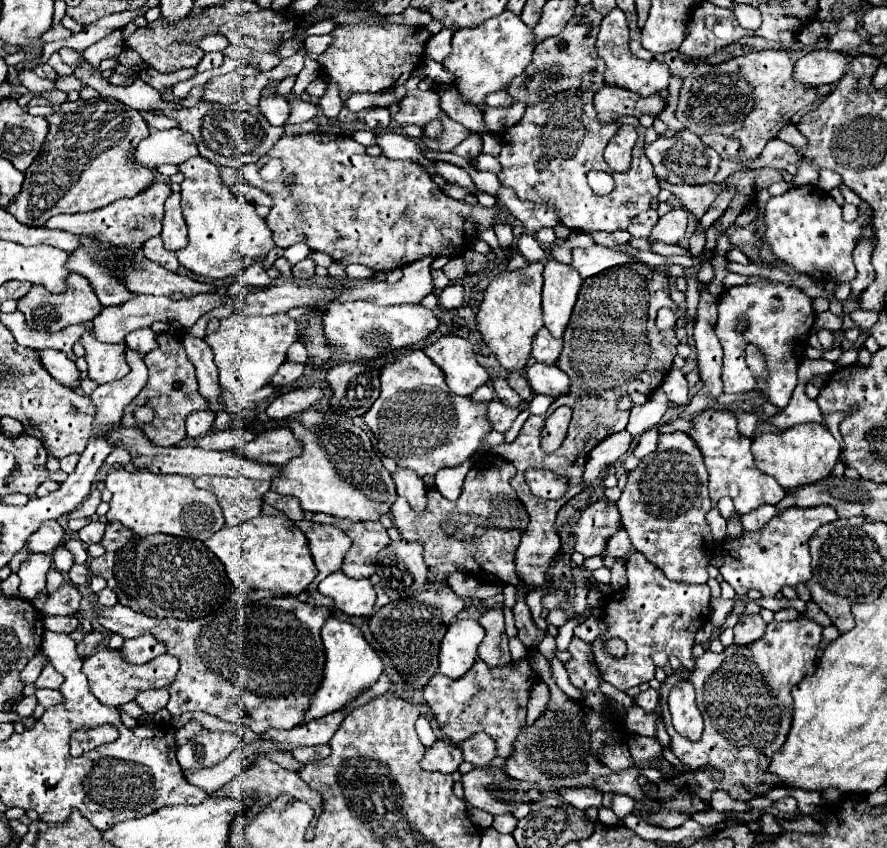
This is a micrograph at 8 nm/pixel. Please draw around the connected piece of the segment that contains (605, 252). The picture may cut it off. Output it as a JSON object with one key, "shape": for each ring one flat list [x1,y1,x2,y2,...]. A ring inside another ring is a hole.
{"shape":[[593,244,589,248,575,248,571,254,573,254,571,266,581,274,581,278,589,278,611,266,619,266,635,260,627,254,621,254,617,250,611,250,599,244]]}

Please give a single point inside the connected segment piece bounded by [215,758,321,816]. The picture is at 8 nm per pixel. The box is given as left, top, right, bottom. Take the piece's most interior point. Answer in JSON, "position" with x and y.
{"position":[266,779]}

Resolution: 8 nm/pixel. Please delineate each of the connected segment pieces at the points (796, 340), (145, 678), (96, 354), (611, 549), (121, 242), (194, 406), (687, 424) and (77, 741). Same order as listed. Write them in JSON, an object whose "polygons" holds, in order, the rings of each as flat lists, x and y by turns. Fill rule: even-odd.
{"polygons":[[[757,280,743,286,733,286,721,294,719,300,719,318,717,318,717,338,723,346,723,390,725,392,747,392,751,390,751,372,745,364,745,346,755,344,767,358,771,376,765,382,765,394,769,402,779,408,789,404,789,396,797,386,795,366,805,358,807,340,815,324,815,312,811,298,801,292,797,286,783,282],[745,320,745,328,737,330,739,322]],[[107,646,107,648,83,658,83,674,89,680,89,688,91,688,93,696,101,704,111,704,111,706,131,702,143,690,169,686,175,680,177,672,179,672,179,660,171,654,161,654,155,660,151,660,149,664,129,664,121,650,111,650]],[[93,328,87,330,79,342,85,348,85,360,89,364,89,378,105,384,123,378,129,372,129,364,125,364,125,346,123,344,105,344,93,336]],[[619,528,609,540,607,540,607,548,603,552,603,556,611,556,611,558,623,558,627,556,631,550,631,542,629,536,623,528]],[[155,182,135,198,123,198,117,200,101,210,85,212,85,214,59,214,45,222,47,228,53,230,67,230,73,234,91,234,101,242,109,242,113,246,127,246,127,248,141,248,143,242,155,234,161,232,161,220,163,220,163,204,169,198,171,188,167,184]],[[159,334,157,336,159,350,149,352,143,360,149,368,149,382,145,388,135,396,135,400,125,408,121,426,137,426,133,420,133,412,129,412,135,406,147,404,155,410,155,420,151,424,141,424,143,432,157,444,157,446,175,446,185,438,185,420,189,414,199,410,209,410,209,404,201,394,197,392,197,380,195,380,195,368,187,360,183,342,179,336,173,334]],[[677,418,675,422,669,422,669,424,663,424,659,428,659,432,673,432,673,430,683,430,689,434,689,428,693,428,693,422,687,420,687,418]],[[109,724,97,728,81,728,71,736,71,754,81,756,105,742,113,742,118,735,117,729]]]}

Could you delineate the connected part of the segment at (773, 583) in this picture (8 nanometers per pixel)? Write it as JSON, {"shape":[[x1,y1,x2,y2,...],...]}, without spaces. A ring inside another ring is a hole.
{"shape":[[815,506,815,508,787,508,781,514,773,516,761,530,745,532,737,538,723,540,723,564,719,568,721,578,733,586,737,598,743,598,747,590,755,588,763,596,775,596,783,586,797,586,807,584,811,580,811,554,807,540,813,532,837,520,837,514,829,506]]}

